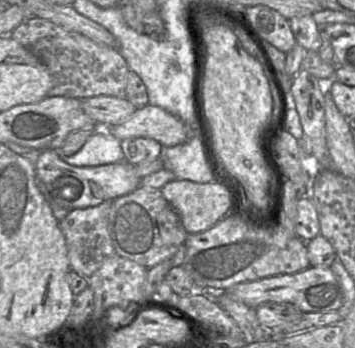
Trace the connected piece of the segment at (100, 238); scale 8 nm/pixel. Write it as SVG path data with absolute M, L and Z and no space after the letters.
M107 200L97 206L71 210L59 222L66 240L70 268L87 279L101 267L106 258L116 253L108 230L112 201Z

